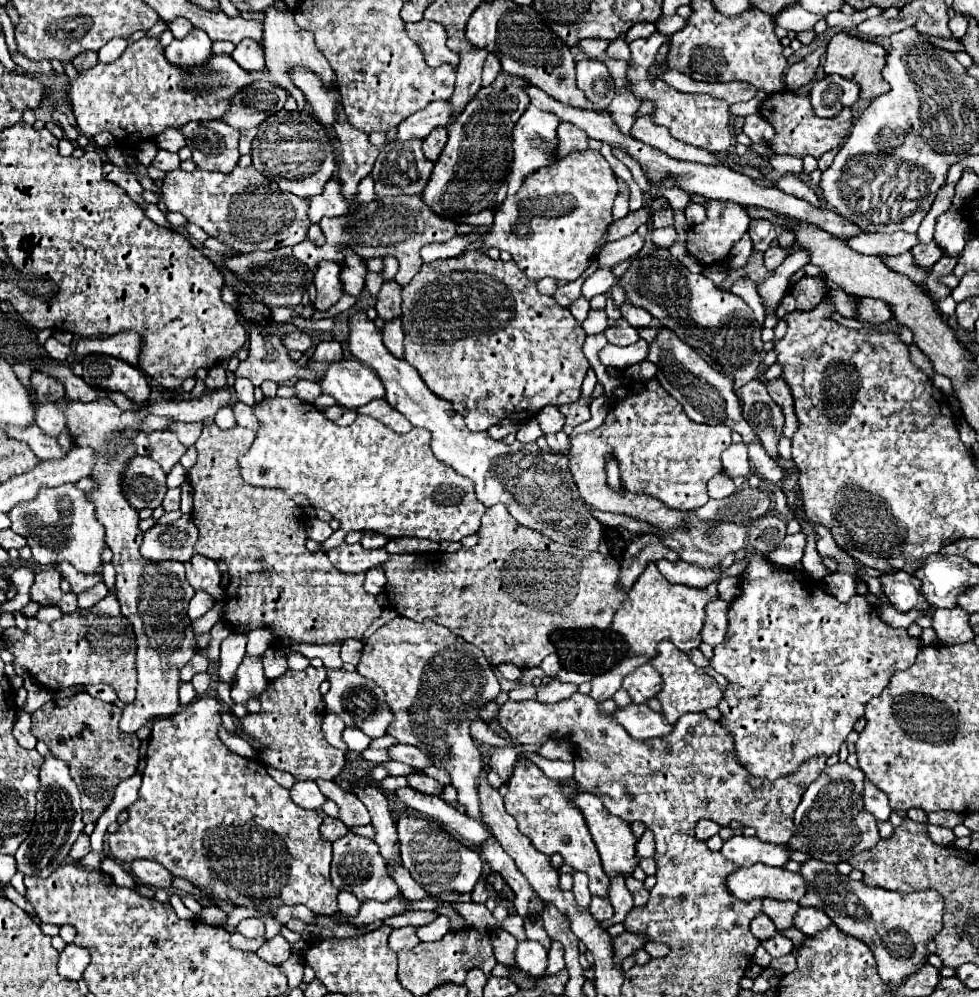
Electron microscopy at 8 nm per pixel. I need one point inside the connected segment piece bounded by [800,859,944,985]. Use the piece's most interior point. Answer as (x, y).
(897, 928)

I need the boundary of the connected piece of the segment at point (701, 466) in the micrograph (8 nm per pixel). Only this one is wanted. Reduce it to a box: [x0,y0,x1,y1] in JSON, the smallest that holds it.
[604,379,732,509]

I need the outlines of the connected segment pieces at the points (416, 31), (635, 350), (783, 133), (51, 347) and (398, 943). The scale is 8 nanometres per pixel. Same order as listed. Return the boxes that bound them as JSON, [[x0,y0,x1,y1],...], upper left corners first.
[[404,19,460,67],[598,339,648,367],[760,91,852,157],[44,337,72,361],[390,927,420,951]]

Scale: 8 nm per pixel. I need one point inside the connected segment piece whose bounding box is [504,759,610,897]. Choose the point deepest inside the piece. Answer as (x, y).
(545, 815)

